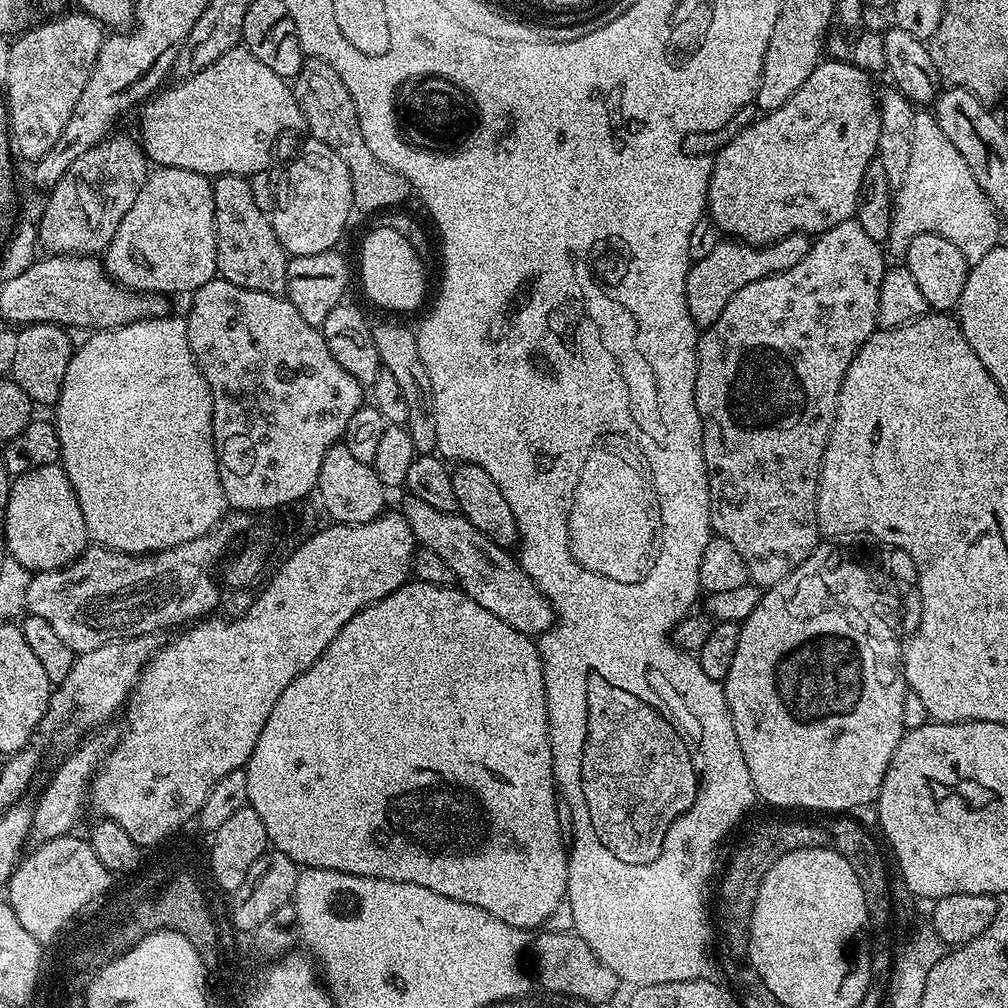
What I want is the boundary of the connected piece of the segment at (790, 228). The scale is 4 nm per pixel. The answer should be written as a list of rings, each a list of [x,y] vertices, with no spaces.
[[[825,59],[817,64],[810,78],[806,78],[806,82],[802,82],[802,86],[798,86],[798,90],[794,90],[794,94],[790,94],[790,98],[786,98],[782,106],[778,106],[778,110],[763,113],[753,124],[746,126],[746,130],[742,130],[730,142],[726,142],[726,146],[722,146],[722,150],[716,153],[712,162],[706,212],[710,219],[720,227],[725,237],[735,238],[745,244],[763,246],[795,232],[819,234],[838,226],[838,222],[846,222],[855,217],[858,198],[862,190],[862,174],[866,174],[866,166],[870,166],[870,162],[877,159],[880,105],[877,93],[875,91],[872,93],[872,80],[873,77],[869,73],[863,72],[858,66],[849,64],[846,60]]]

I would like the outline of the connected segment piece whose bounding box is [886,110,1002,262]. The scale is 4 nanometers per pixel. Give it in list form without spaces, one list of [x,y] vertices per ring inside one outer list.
[[[928,110],[917,111],[906,178],[902,178],[902,186],[894,198],[887,255],[902,258],[918,234],[938,234],[938,238],[954,242],[965,258],[974,262],[1001,243],[1000,223],[1001,217],[986,198],[982,186],[978,186],[970,166],[966,166],[966,158],[962,158],[962,154],[954,150],[954,142],[942,134],[935,115]]]

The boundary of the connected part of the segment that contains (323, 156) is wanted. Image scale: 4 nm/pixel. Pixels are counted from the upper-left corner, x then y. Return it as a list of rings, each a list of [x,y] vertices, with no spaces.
[[[309,139],[308,149],[300,156],[296,164],[296,172],[288,176],[288,181],[276,192],[276,205],[270,208],[270,219],[274,234],[278,234],[278,242],[282,242],[289,257],[305,256],[306,254],[322,254],[331,252],[336,243],[344,236],[344,227],[348,219],[354,216],[352,203],[352,179],[343,156],[337,149],[326,146],[320,140]]]

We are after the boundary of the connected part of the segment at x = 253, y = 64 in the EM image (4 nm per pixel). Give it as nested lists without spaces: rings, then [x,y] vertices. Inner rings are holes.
[[[243,46],[226,50],[226,54],[222,54],[218,62],[210,62],[206,70],[181,79],[173,88],[167,88],[157,91],[139,109],[141,112],[138,143],[149,161],[161,168],[194,170],[209,178],[252,178],[255,172],[260,172],[267,166],[268,155],[283,132],[288,132],[291,128],[305,127],[304,115],[294,98],[291,83],[285,77],[274,74],[270,66],[258,62],[258,58],[254,58],[254,54],[250,54]]]

